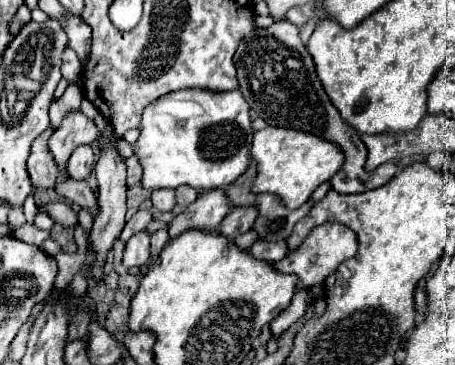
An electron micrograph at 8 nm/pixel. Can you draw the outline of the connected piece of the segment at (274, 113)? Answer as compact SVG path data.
M279 20L273 22L269 28L257 28L247 34L235 50L233 64L237 68L239 92L247 100L249 108L269 126L309 132L339 146L345 156L345 164L329 180L331 190L339 194L359 194L379 188L395 176L397 166L393 162L381 164L375 172L365 170L367 150L361 142L361 136L353 128L347 128L347 124L343 124L337 108L323 92L323 86L315 76L315 64L299 38L299 28L295 28L291 22Z

